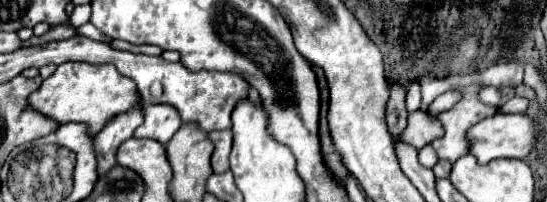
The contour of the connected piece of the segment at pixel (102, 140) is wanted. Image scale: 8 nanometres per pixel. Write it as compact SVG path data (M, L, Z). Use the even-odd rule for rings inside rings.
M133 108L129 112L123 112L115 116L97 136L95 136L95 150L99 160L99 174L109 172L109 168L117 166L117 148L121 142L129 140L135 132L135 128L143 122L143 110Z

